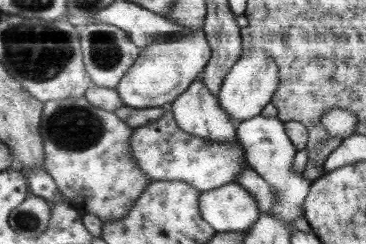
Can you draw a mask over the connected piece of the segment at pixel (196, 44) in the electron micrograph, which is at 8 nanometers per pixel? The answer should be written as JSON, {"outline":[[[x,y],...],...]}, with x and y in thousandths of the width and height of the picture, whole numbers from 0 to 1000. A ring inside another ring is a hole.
{"outline":[[[495,119],[478,139],[516,152],[434,168],[396,193],[358,279],[325,328],[314,373],[336,426],[385,447],[467,426],[549,311],[579,217],[555,123]]]}

